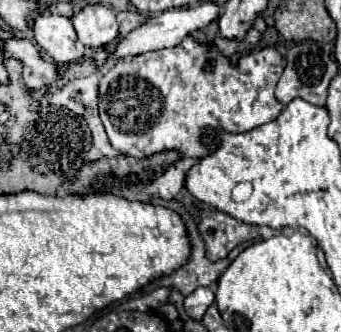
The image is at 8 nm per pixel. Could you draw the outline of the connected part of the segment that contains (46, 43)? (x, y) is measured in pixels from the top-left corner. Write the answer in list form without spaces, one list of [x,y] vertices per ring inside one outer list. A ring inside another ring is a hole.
[[[37,16],[33,20],[35,40],[55,64],[77,64],[85,56],[85,46],[79,42],[77,32],[69,18],[63,16]]]

